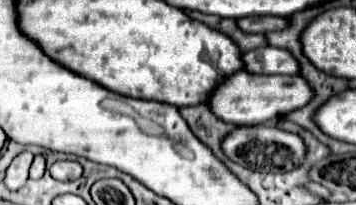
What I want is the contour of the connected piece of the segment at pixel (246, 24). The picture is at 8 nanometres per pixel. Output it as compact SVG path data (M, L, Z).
M251 16L237 20L239 28L243 32L251 32L251 34L267 34L267 32L275 32L275 30L283 30L289 26L289 19L278 16Z

